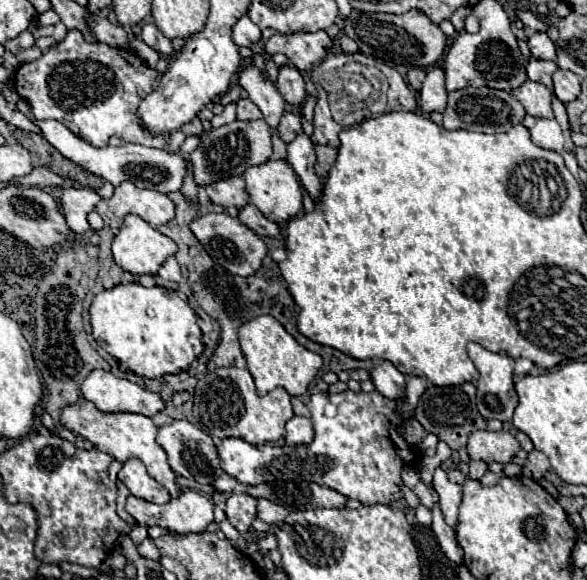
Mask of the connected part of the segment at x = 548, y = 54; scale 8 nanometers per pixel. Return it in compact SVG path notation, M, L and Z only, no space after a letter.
M536 32L530 36L528 40L528 48L532 52L532 56L540 58L540 60L556 60L556 48L554 42L548 38L548 34L544 32Z

